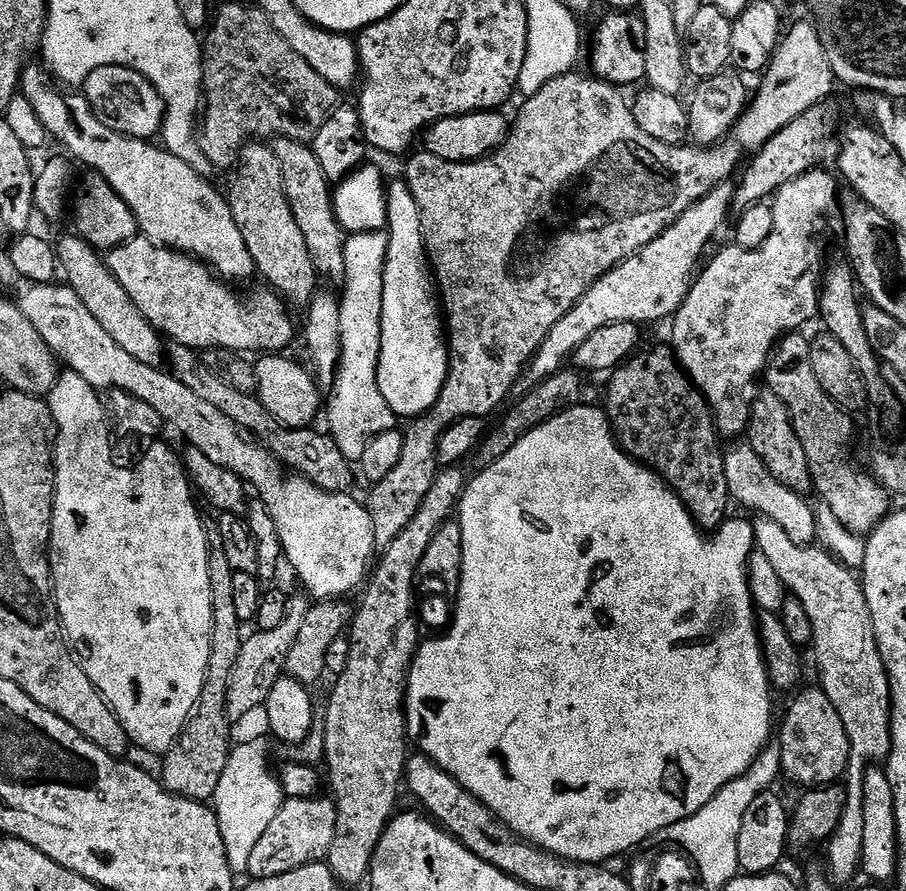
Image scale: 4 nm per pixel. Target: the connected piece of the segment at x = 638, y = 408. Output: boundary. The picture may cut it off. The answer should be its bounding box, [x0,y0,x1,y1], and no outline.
[602,347,730,534]

